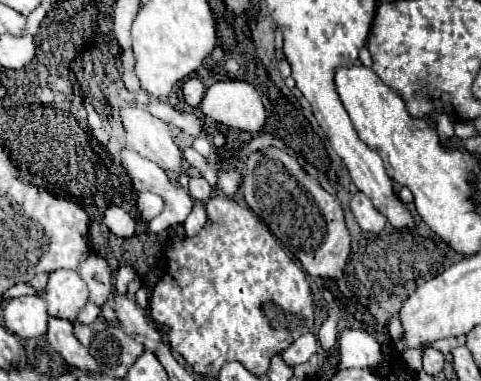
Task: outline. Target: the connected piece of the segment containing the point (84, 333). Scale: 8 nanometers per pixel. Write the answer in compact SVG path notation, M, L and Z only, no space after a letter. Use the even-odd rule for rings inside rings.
M75 323L75 329L73 329L73 333L75 333L75 337L79 339L79 343L81 343L81 345L89 345L89 343L91 343L91 339L93 339L91 327L87 327L87 325L81 325L81 323Z

